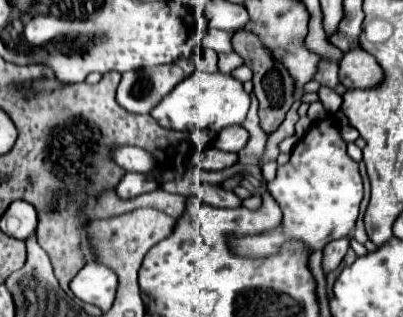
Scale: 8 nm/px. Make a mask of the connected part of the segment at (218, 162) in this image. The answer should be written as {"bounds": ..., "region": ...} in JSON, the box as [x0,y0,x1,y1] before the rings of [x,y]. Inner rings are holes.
{"bounds":[201,149,239,171],"region":[[[207,149],[203,151],[203,159],[201,159],[201,167],[203,169],[211,169],[211,171],[217,171],[217,169],[225,169],[225,167],[231,167],[239,161],[237,153],[227,153],[227,151],[221,151],[221,149]]]}

